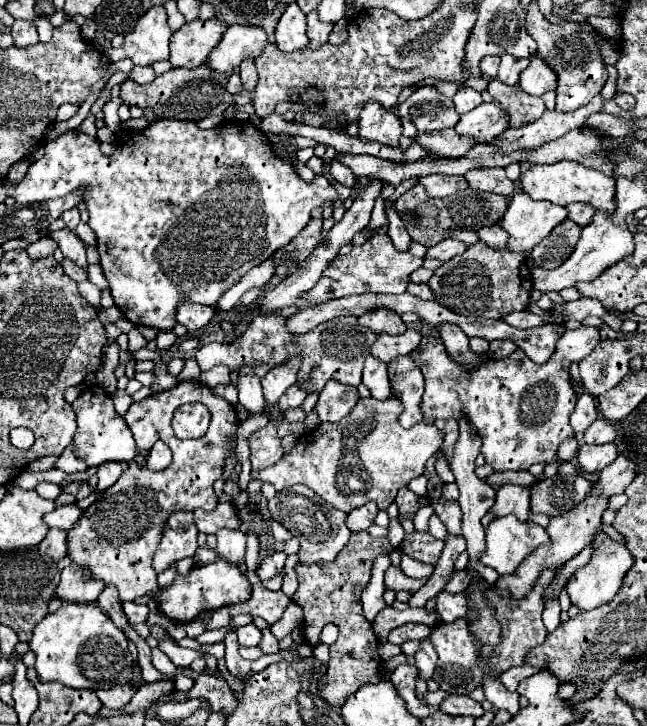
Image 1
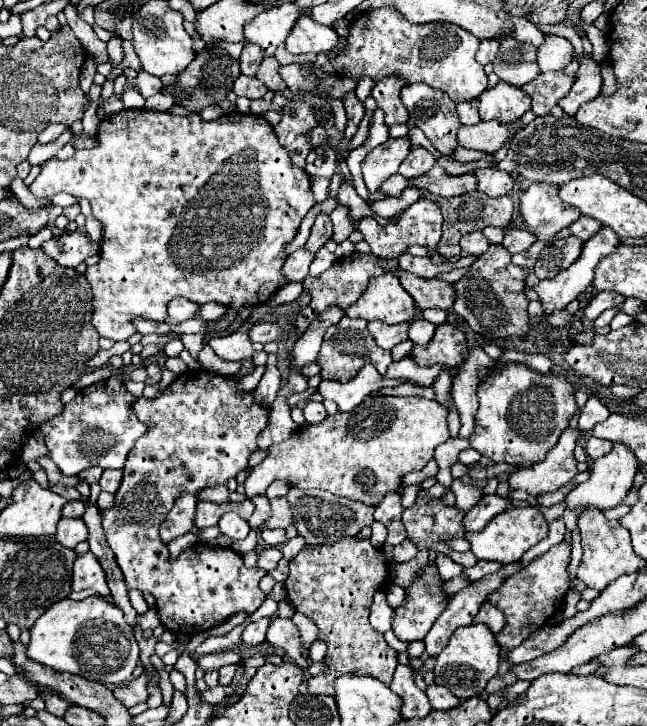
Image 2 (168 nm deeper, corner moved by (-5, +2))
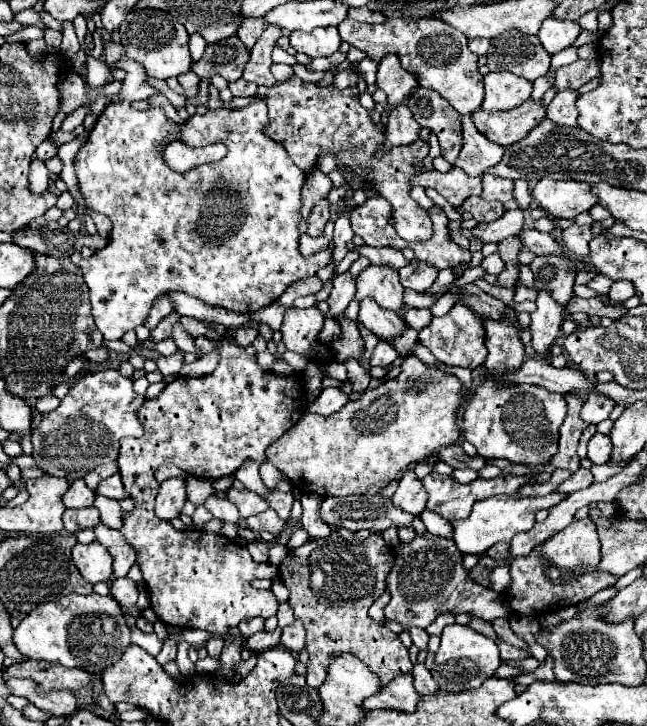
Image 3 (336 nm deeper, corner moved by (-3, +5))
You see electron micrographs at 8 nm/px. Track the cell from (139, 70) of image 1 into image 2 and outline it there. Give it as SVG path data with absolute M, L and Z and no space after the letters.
M139 72L135 84L137 84L137 90L139 90L139 94L141 94L143 98L155 96L155 94L161 92L161 88L163 88L163 84L161 84L159 78L153 78L151 74L145 74L145 72Z

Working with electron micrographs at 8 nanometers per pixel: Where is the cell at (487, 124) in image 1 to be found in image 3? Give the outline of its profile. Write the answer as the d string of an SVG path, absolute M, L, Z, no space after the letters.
M487 73L485 75L485 99L481 109L485 111L509 111L523 105L531 97L533 83L513 73Z

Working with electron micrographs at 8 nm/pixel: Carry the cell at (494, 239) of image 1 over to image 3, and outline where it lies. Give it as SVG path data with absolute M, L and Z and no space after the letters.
M523 229L517 237L521 245L535 255L561 255L563 253L561 245L547 233L539 233L535 229Z

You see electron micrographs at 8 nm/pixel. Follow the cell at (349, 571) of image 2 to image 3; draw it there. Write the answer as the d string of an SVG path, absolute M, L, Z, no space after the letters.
M371 535L361 545L351 545L343 537L337 539L309 539L301 547L291 549L287 559L279 565L279 577L283 579L285 587L289 589L289 605L293 607L295 617L303 623L307 639L305 649L309 653L307 663L307 685L313 689L319 689L323 685L323 679L327 675L327 667L331 665L331 659L339 655L341 651L347 651L355 657L359 657L363 663L367 663L381 679L383 685L393 681L399 675L411 673L413 663L409 661L409 651L401 643L399 635L395 635L389 629L383 629L369 617L369 607L373 601L387 589L387 575L391 573L391 567L395 565L395 553L391 547L385 545L381 535Z

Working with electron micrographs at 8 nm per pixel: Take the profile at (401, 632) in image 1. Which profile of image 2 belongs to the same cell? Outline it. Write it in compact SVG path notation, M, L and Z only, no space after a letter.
M427 564L423 570L419 570L415 582L405 592L407 592L407 600L399 608L395 608L395 614L393 614L393 632L399 636L399 640L405 640L405 642L423 640L431 630L431 626L435 624L435 620L439 618L439 614L445 610L447 598L449 598L447 592L443 590L443 580L439 576L437 566Z

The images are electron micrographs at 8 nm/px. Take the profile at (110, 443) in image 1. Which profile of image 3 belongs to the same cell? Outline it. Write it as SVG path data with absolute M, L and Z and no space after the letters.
M115 369L83 373L61 399L61 405L55 411L45 413L41 425L33 431L33 459L49 475L67 481L81 479L87 471L103 463L113 463L123 437L143 435L143 425L137 417L143 401L145 399L133 391L133 381Z

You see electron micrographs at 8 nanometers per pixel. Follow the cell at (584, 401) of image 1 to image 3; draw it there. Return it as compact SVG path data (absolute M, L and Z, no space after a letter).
M587 395L581 409L581 419L585 423L601 423L611 415L611 411L613 411L611 399L603 395Z

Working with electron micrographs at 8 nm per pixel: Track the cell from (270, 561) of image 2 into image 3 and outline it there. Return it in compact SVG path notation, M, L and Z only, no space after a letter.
M253 541L247 549L249 549L251 557L253 557L257 563L269 563L269 545L267 545L267 543L263 543L263 541Z

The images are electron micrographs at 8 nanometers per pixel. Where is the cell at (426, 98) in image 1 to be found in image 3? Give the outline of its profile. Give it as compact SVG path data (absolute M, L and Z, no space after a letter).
M417 87L409 97L411 113L421 127L427 127L437 135L441 155L453 163L461 151L461 123L459 113L437 91Z

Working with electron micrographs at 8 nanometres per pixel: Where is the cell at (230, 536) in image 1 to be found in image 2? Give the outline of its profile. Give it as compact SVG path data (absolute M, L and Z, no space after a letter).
M237 512L223 514L219 520L219 528L221 528L221 534L229 536L231 540L243 540L243 538L247 538L247 534L251 530L249 524Z

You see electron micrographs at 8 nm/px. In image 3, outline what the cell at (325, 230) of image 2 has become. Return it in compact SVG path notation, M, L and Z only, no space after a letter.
M321 199L321 201L313 207L313 211L311 211L309 219L307 219L307 225L309 225L307 233L309 233L311 237L319 237L319 235L323 233L327 221L329 221L329 203L327 203L327 199Z

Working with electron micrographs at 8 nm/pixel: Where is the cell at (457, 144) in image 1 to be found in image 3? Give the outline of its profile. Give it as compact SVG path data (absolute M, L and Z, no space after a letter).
M531 99L525 101L521 107L515 107L511 111L495 111L487 113L483 109L477 109L473 113L475 127L493 143L507 147L523 139L539 121L545 117L545 107L541 101L533 103Z

